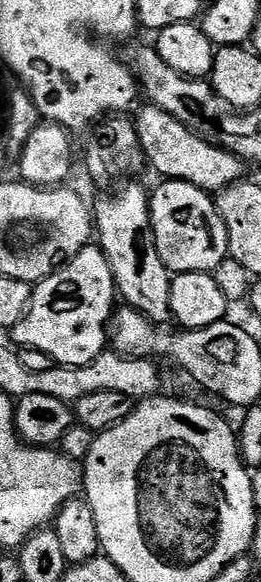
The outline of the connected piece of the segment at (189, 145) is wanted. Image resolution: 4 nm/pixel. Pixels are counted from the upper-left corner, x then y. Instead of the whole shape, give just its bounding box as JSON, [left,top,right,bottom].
[136,104,244,192]

